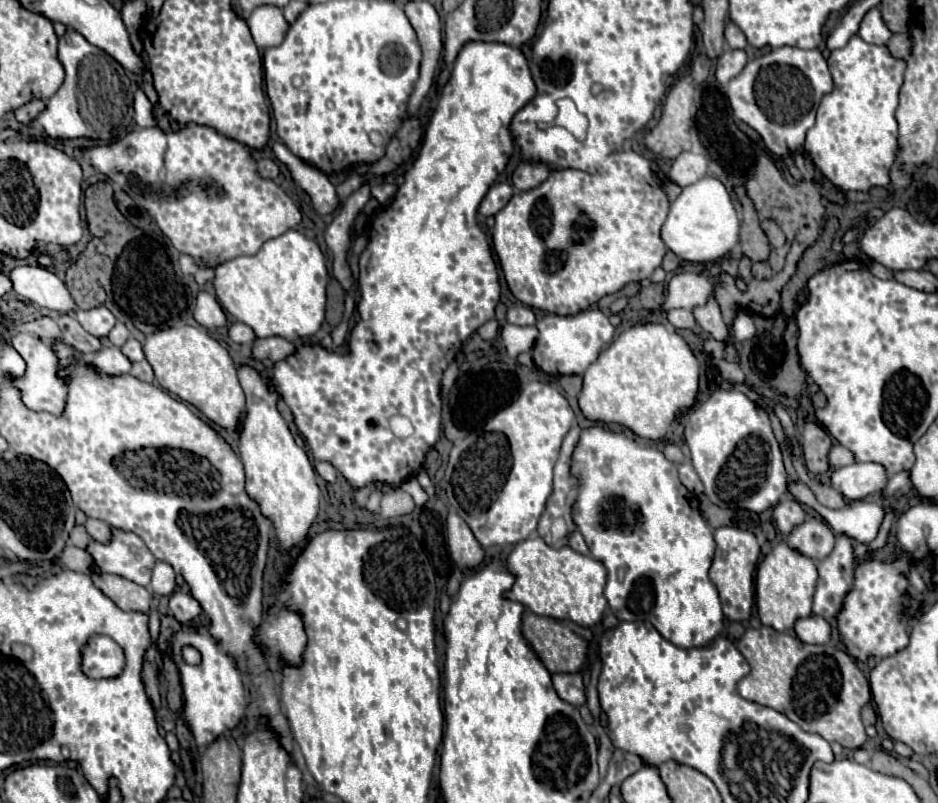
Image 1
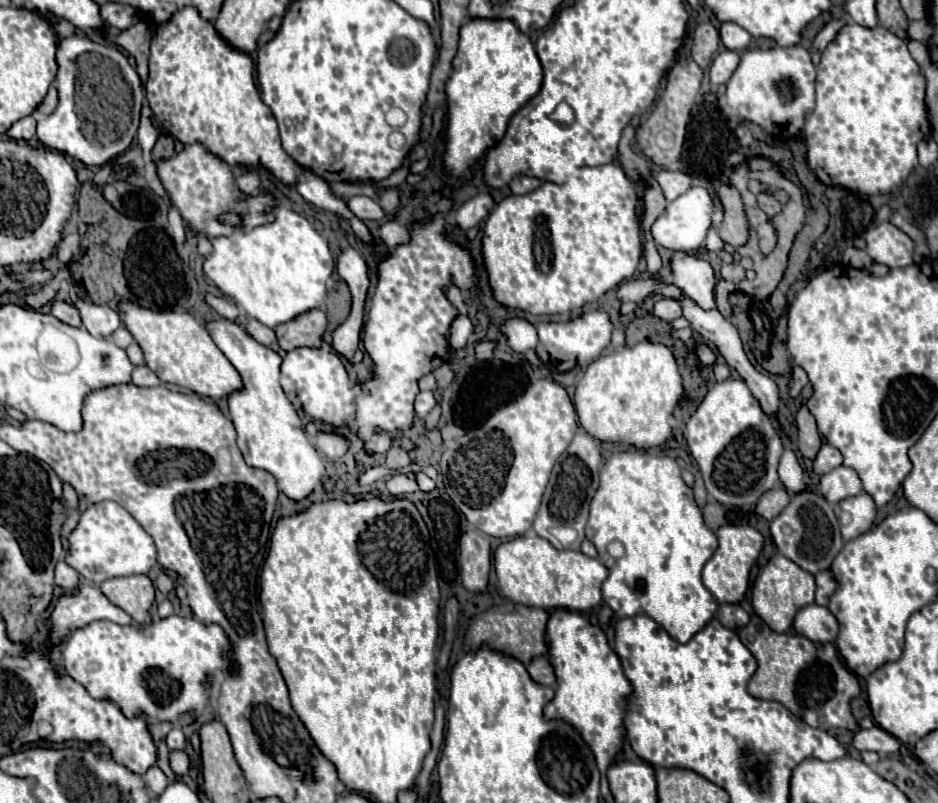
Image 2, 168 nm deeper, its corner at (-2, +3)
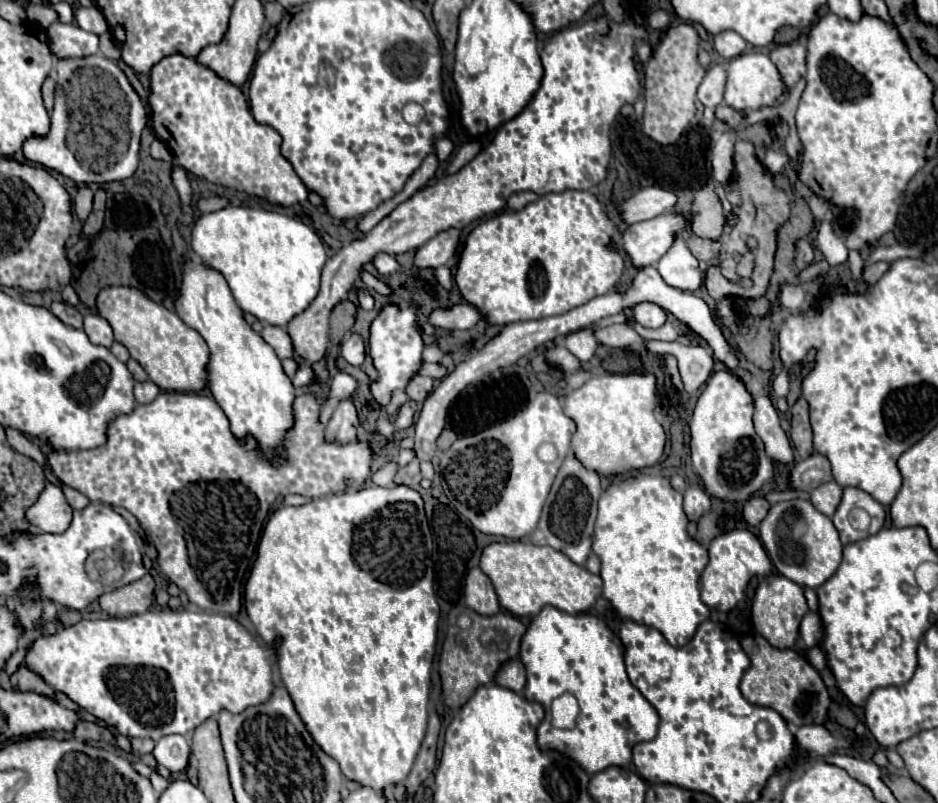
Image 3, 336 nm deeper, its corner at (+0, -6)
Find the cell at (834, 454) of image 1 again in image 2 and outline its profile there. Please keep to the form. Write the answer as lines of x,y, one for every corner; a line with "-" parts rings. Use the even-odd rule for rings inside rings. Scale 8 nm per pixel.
823,444
817,458
815,458
815,472
817,474
827,474
831,472
833,468
841,466
843,464
843,458
841,458
841,452
835,448
835,446
829,446
829,444

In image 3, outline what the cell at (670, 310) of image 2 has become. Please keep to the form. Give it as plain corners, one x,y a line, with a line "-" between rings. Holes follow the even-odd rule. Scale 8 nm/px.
637,303
635,307
631,307
631,311
635,321
639,321
643,327
657,329
667,321
667,313
655,303

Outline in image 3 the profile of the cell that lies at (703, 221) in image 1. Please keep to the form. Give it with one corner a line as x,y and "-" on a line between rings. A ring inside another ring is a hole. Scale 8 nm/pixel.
665,213
649,221
633,223
625,231
611,237
611,249
627,255
635,269
655,265
671,247
673,235
681,233
685,217
677,213

